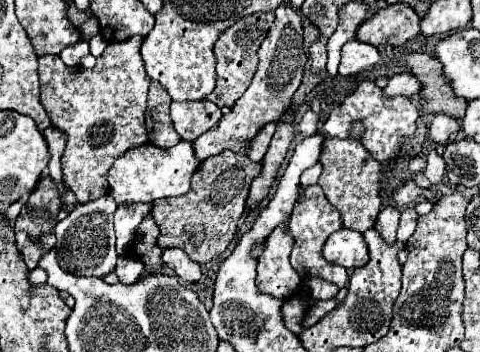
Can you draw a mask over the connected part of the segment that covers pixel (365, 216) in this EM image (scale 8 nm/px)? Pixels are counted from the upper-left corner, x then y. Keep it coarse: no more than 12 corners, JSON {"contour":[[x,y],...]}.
{"contour":[[324,138],[318,186],[344,228],[366,232],[384,168],[360,142]]}

